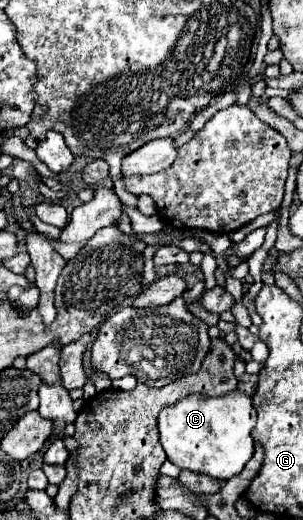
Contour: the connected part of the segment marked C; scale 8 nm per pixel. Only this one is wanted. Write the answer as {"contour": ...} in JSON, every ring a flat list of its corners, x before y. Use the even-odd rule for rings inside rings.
{"contour":[[233,391,229,397,185,397,159,413,161,445,171,463,181,469,205,473,227,481,241,473,253,455,251,429,255,427,255,409,251,397]]}

